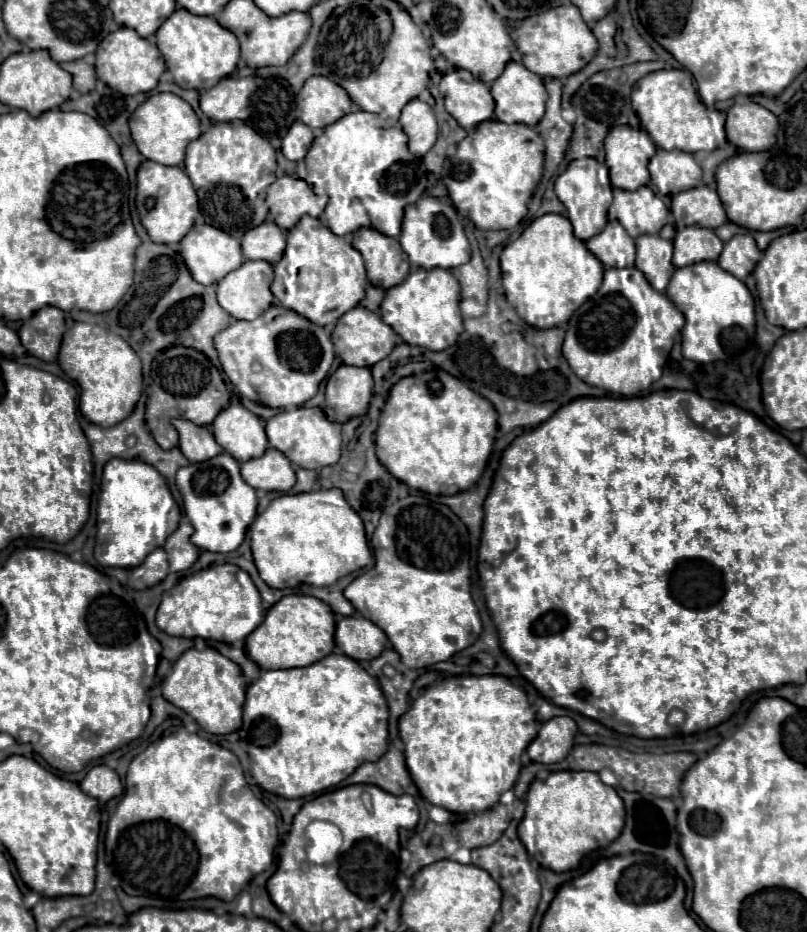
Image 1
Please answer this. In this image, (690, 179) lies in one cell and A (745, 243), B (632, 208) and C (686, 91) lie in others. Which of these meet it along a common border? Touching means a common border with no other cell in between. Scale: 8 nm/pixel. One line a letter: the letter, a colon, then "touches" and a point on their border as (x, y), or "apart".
A: apart
B: touches (655, 189)
C: touches (673, 149)

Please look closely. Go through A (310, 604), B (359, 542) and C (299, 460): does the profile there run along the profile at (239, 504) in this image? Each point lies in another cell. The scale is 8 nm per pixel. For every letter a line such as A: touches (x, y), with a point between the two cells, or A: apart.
A: apart
B: touches (251, 525)
C: apart

